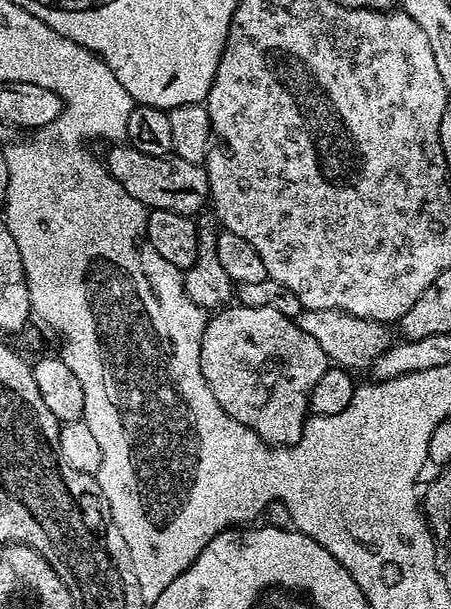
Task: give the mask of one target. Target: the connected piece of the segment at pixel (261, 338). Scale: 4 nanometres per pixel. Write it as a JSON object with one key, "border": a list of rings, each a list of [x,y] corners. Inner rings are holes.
{"border":[[[227,305],[207,321],[200,344],[200,368],[216,404],[269,446],[295,446],[302,438],[310,393],[328,369],[324,348],[276,308]]]}

